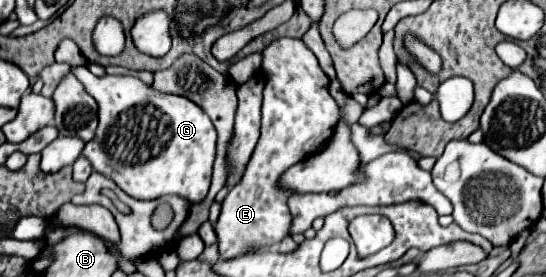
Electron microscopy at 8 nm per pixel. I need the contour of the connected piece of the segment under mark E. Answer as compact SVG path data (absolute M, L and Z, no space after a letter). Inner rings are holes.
M279 38L261 56L261 74L265 78L261 138L239 184L223 200L221 216L215 224L223 260L267 250L289 234L291 214L287 198L291 192L281 192L277 180L289 166L315 154L331 138L339 120L337 104L329 94L329 78L319 68L315 54L301 40Z

